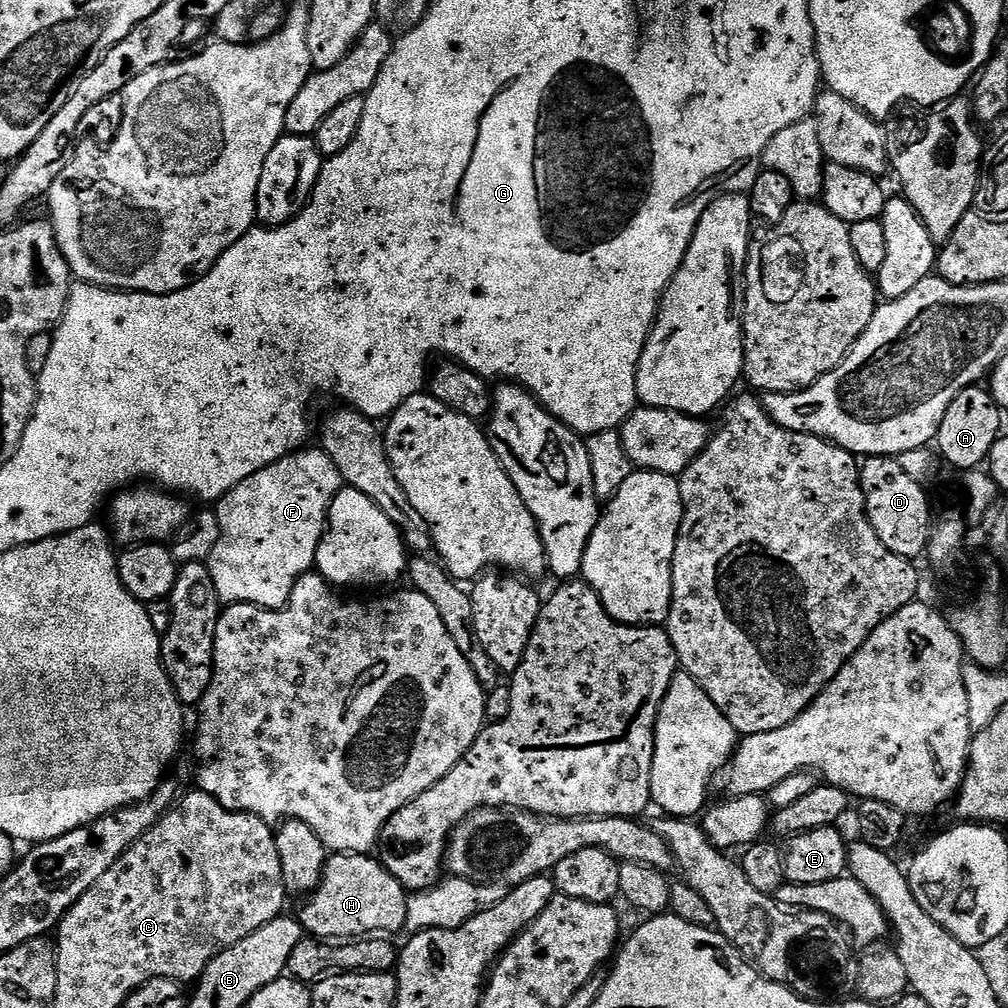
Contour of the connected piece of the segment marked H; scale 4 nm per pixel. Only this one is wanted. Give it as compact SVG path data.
M332 854L324 866L324 876L320 885L311 893L308 905L298 912L298 919L305 933L311 934L321 942L351 942L357 938L368 938L373 934L392 934L388 932L405 931L404 923L408 913L409 893L400 885L398 878L380 865L372 854Z

